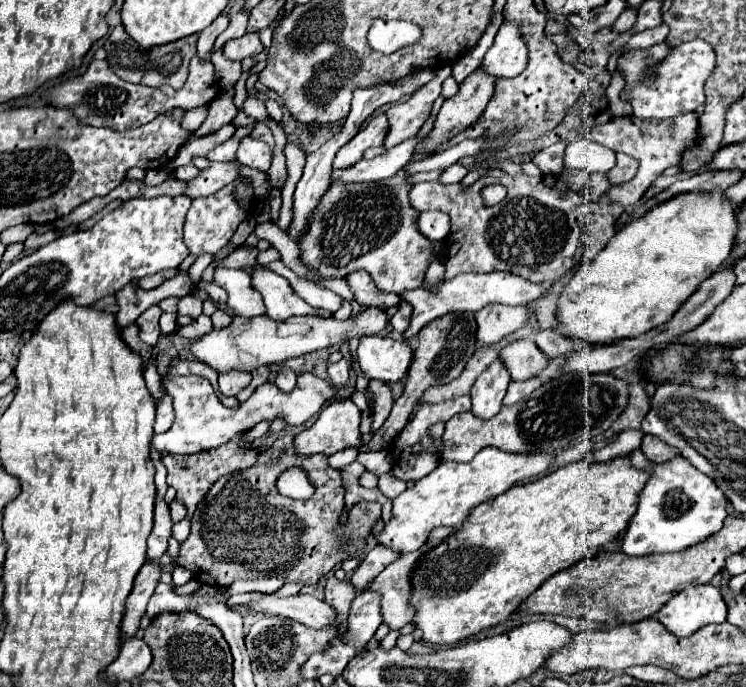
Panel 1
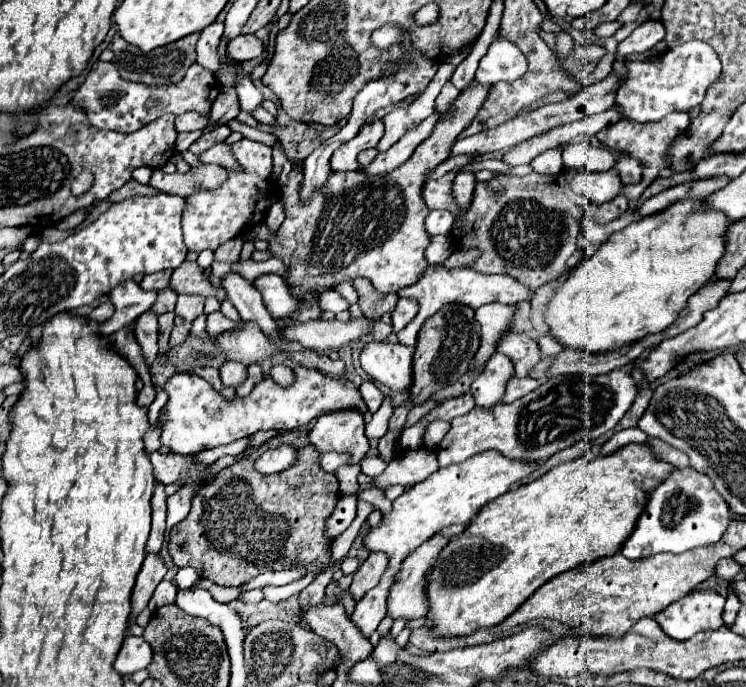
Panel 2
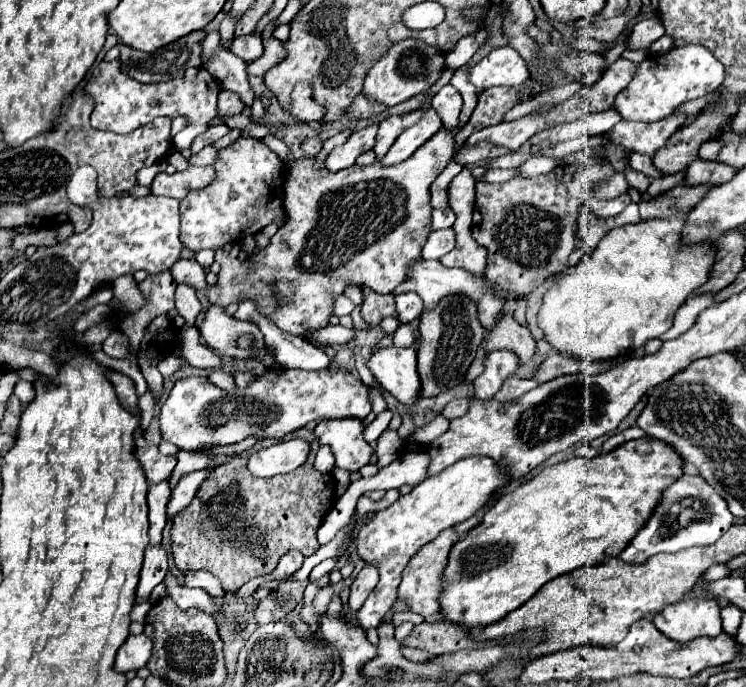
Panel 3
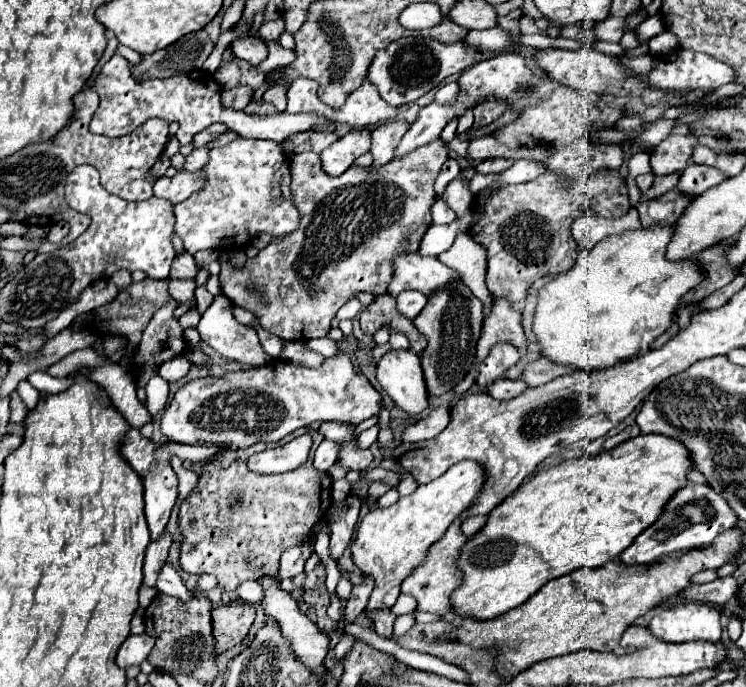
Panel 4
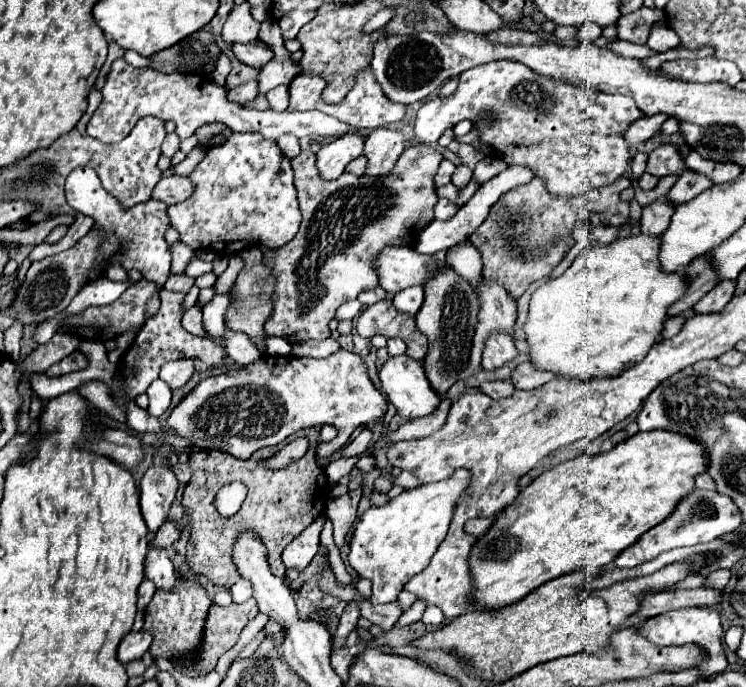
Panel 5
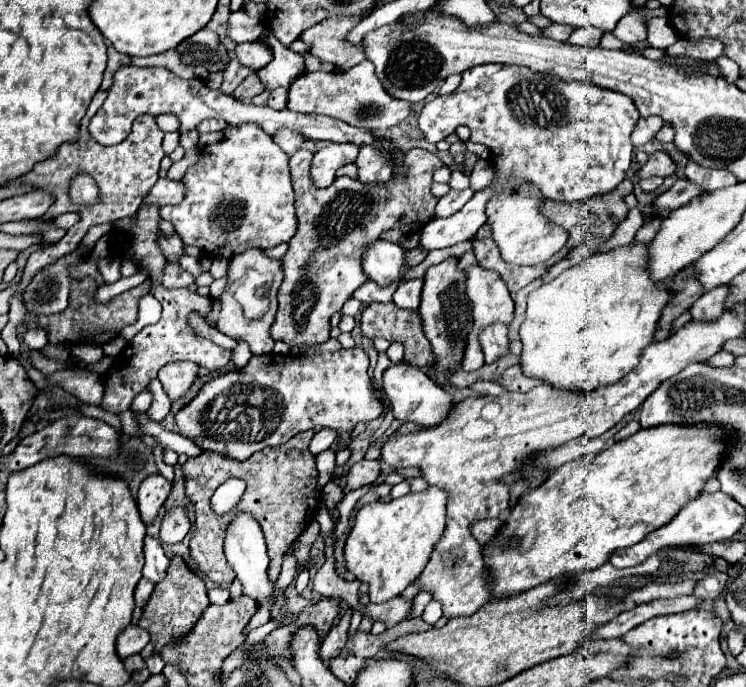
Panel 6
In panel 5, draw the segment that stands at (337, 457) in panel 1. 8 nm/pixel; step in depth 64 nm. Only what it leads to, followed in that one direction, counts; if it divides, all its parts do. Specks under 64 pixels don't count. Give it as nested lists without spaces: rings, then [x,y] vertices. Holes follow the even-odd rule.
[[[340,348],[328,358],[296,358],[296,356],[264,356],[250,366],[240,370],[230,370],[220,376],[210,376],[202,380],[170,414],[168,428],[194,442],[194,446],[202,450],[222,450],[232,454],[234,458],[248,460],[256,450],[266,446],[276,446],[286,440],[290,434],[310,428],[330,424],[338,430],[338,436],[326,446],[320,446],[316,458],[328,458],[332,452],[346,444],[352,432],[362,424],[372,424],[380,416],[386,414],[386,398],[374,388],[372,380],[366,374],[366,364],[356,352],[348,352]]]

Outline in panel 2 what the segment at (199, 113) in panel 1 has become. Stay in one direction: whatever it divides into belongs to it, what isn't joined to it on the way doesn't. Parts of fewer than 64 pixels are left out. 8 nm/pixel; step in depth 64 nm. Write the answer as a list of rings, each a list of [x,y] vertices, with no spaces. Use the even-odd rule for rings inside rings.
[[[182,114],[182,116],[176,116],[176,122],[174,122],[174,128],[178,132],[204,130],[208,125],[211,125],[209,118],[202,118],[200,114]]]

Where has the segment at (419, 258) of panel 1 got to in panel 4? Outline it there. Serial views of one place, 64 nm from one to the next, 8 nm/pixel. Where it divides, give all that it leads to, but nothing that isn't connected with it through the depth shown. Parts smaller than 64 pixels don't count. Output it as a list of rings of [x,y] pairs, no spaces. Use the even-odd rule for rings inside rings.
[[[438,138],[438,142],[420,146],[418,150],[412,150],[410,154],[382,166],[382,170],[362,170],[352,166],[342,176],[332,178],[320,168],[320,158],[314,152],[294,154],[290,160],[292,196],[300,212],[300,228],[296,234],[282,238],[282,242],[270,242],[256,258],[248,260],[244,268],[233,267],[228,252],[220,254],[222,293],[236,306],[254,312],[260,318],[260,326],[270,334],[284,340],[298,340],[298,334],[302,334],[306,340],[326,338],[330,320],[346,300],[354,298],[358,292],[372,292],[376,296],[386,292],[392,274],[390,260],[394,254],[418,252],[420,240],[432,224],[430,208],[436,198],[434,180],[446,158],[448,146]],[[186,250],[176,254],[176,258],[174,258],[171,265],[169,277],[172,279],[195,280],[196,274],[198,274],[198,270],[194,266],[194,256],[190,252],[186,252]],[[248,284],[260,290],[260,298],[258,292],[246,292]]]

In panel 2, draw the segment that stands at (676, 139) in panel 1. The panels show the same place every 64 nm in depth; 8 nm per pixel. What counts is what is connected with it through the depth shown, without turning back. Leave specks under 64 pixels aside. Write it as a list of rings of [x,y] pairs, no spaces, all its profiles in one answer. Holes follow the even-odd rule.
[[[674,112],[674,114],[668,114],[666,118],[662,118],[660,122],[648,122],[648,124],[638,124],[638,122],[630,122],[626,118],[622,118],[618,122],[618,126],[610,126],[610,130],[600,130],[596,134],[598,142],[602,146],[608,146],[608,148],[614,148],[614,150],[620,150],[628,156],[634,156],[642,162],[642,170],[644,170],[644,178],[642,182],[638,184],[626,184],[622,194],[628,196],[628,200],[638,200],[640,194],[650,186],[650,182],[658,176],[660,170],[666,168],[666,162],[662,162],[662,154],[666,154],[666,146],[670,146],[670,142],[674,142],[674,138],[690,124],[690,116],[688,112]]]

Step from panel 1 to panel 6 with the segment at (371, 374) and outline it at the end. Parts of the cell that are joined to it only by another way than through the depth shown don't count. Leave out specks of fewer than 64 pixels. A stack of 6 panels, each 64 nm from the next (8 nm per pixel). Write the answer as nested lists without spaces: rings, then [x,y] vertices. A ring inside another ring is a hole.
[[[398,362],[384,372],[384,392],[392,402],[394,418],[400,422],[414,422],[422,428],[440,426],[454,408],[454,398],[444,388],[440,388],[432,378],[428,378],[420,368],[408,362]]]

